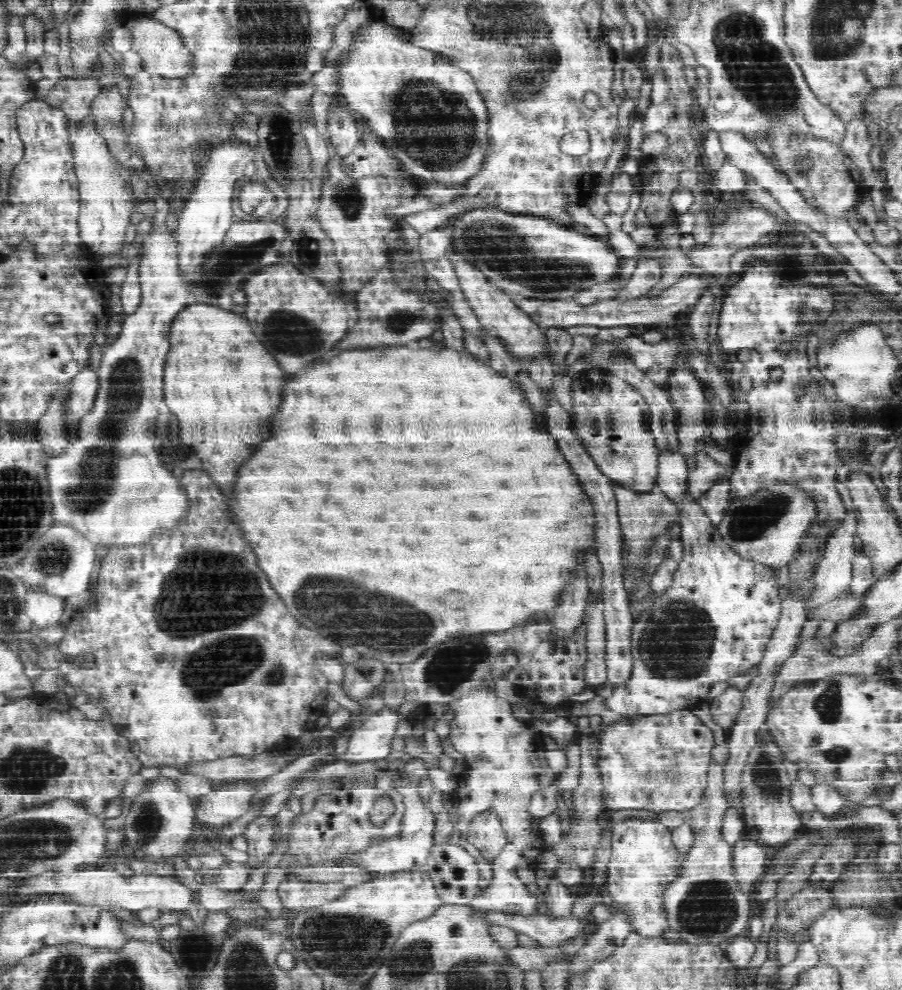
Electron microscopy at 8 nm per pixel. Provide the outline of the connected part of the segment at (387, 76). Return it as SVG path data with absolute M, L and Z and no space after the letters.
M378 20L370 28L360 27L357 35L352 45L354 50L344 56L344 66L339 69L339 94L350 110L357 111L366 122L370 122L373 130L385 139L396 156L400 156L405 169L423 184L459 185L480 174L486 168L492 141L489 135L490 112L476 88L476 80L445 58L411 45L406 32L394 30Z

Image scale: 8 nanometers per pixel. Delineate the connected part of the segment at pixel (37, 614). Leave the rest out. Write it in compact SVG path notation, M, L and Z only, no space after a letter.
M27 594L25 613L32 623L42 628L60 626L65 601L48 595Z

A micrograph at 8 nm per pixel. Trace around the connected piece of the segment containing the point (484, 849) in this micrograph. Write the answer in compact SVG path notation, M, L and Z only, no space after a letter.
M492 808L478 812L470 819L468 840L490 861L502 850L502 846L506 844L506 834L501 818Z

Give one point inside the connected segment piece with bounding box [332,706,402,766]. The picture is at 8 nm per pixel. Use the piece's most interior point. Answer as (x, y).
(370, 743)

